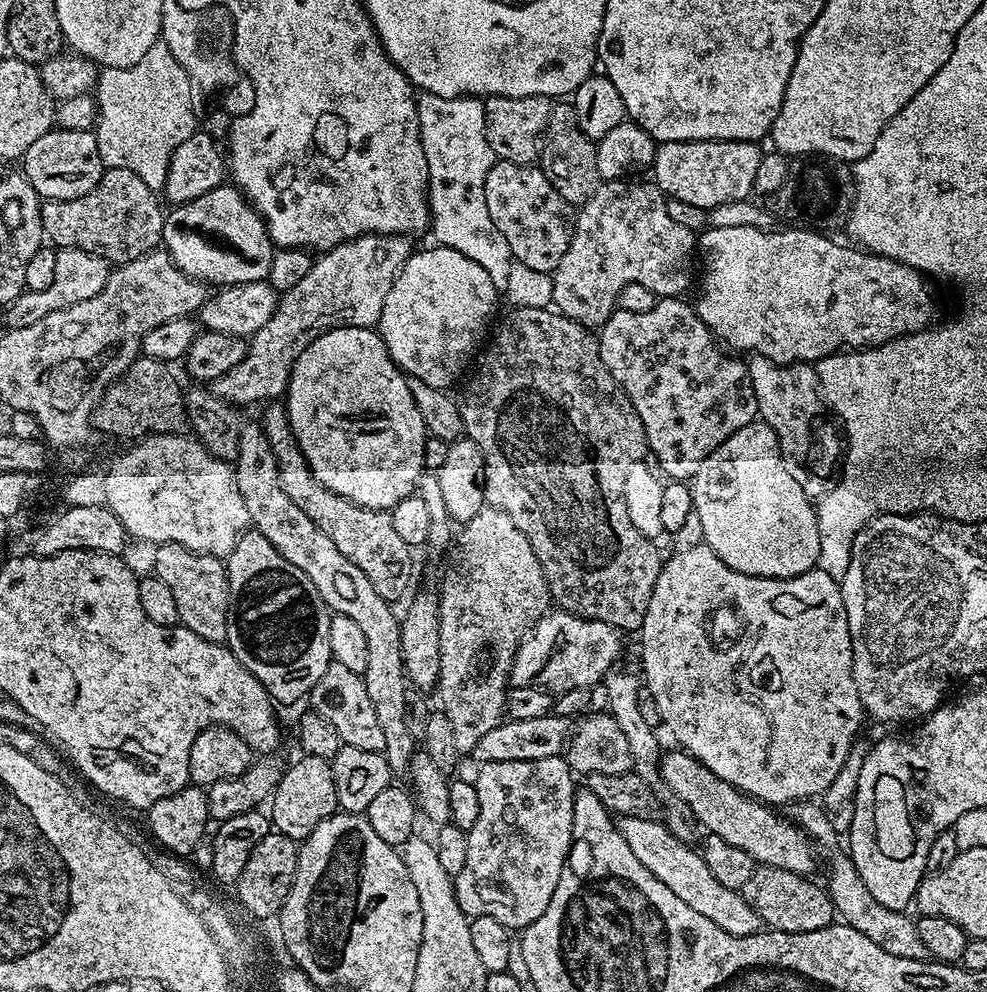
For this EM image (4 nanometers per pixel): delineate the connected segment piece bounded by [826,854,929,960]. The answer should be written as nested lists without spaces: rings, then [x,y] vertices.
[[[841,854],[833,858],[832,877],[829,878],[828,884],[826,883],[826,891],[832,897],[835,915],[843,923],[854,926],[854,930],[866,934],[870,942],[882,946],[886,954],[898,954],[898,958],[914,958],[915,960],[929,959],[926,946],[922,946],[922,938],[918,938],[916,920],[908,917],[907,911],[895,912],[882,906],[882,902],[876,901],[874,894],[866,890],[866,882],[862,882],[851,856]]]

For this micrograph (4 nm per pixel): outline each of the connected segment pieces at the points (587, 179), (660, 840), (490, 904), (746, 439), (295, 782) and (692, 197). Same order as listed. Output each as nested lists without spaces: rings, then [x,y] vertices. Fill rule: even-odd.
[[[553,103],[550,116],[544,131],[544,143],[540,145],[538,166],[546,174],[550,186],[562,194],[569,206],[585,204],[600,189],[602,179],[599,176],[596,159],[597,141],[582,134],[582,126],[578,126],[578,118],[574,114],[571,103]]]
[[[622,816],[619,817],[618,827],[634,858],[638,858],[638,862],[642,862],[642,866],[646,866],[646,870],[658,878],[658,882],[666,882],[666,886],[670,886],[670,890],[674,890],[674,894],[678,894],[678,898],[698,914],[705,915],[710,922],[726,930],[726,934],[754,936],[761,931],[758,914],[745,902],[741,893],[722,886],[722,882],[718,882],[718,878],[706,870],[706,862],[699,851],[691,843],[672,835],[664,823]]]
[[[563,755],[538,758],[530,762],[490,762],[489,764],[479,765],[478,771],[480,773],[474,776],[474,783],[478,790],[478,802],[480,803],[478,822],[474,822],[474,826],[467,832],[466,866],[462,866],[462,870],[454,878],[458,906],[469,918],[474,916],[498,918],[498,922],[502,922],[510,930],[523,930],[540,917],[542,910],[546,910],[546,906],[550,906],[550,898],[554,898],[554,886],[558,886],[558,878],[568,860],[568,851],[573,842],[574,798],[578,791],[578,785],[572,781],[574,779],[572,767]]]
[[[763,422],[742,426],[722,446],[718,446],[702,462],[693,476],[693,511],[702,523],[703,541],[716,556],[734,570],[751,576],[765,576],[785,580],[817,567],[818,522],[813,501],[808,501],[805,485],[799,484],[782,462],[778,438],[774,430]]]
[[[301,755],[292,765],[283,769],[275,792],[270,797],[272,812],[270,824],[283,836],[291,840],[303,842],[311,836],[322,821],[331,820],[338,811],[336,791],[334,790],[334,774],[332,764],[322,758]]]
[[[665,140],[657,147],[650,172],[656,175],[654,183],[668,200],[690,202],[690,206],[709,210],[723,203],[748,200],[753,195],[754,177],[762,155],[760,147],[750,140]]]

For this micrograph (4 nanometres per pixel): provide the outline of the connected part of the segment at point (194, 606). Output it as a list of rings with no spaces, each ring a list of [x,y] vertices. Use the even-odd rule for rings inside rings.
[[[177,544],[155,545],[151,571],[174,594],[174,603],[178,606],[178,621],[190,629],[198,638],[206,638],[215,644],[227,641],[228,625],[228,569],[225,561],[218,556],[198,554],[186,546]]]

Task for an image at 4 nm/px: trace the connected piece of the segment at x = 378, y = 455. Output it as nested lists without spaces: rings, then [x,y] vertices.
[[[331,328],[323,332],[292,367],[286,393],[288,425],[308,468],[334,494],[363,508],[390,510],[417,491],[426,469],[423,462],[426,429],[410,394],[408,376],[392,361],[379,331],[371,328]]]

